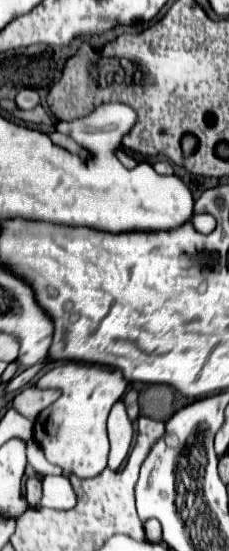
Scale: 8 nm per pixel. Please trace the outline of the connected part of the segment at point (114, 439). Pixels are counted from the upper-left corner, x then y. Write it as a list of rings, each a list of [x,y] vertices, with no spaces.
[[[117,401],[113,405],[113,409],[109,413],[109,421],[107,421],[107,431],[109,431],[109,443],[111,443],[107,465],[109,465],[109,469],[117,471],[129,453],[129,445],[131,445],[131,437],[133,437],[133,425],[127,417],[123,401]]]

